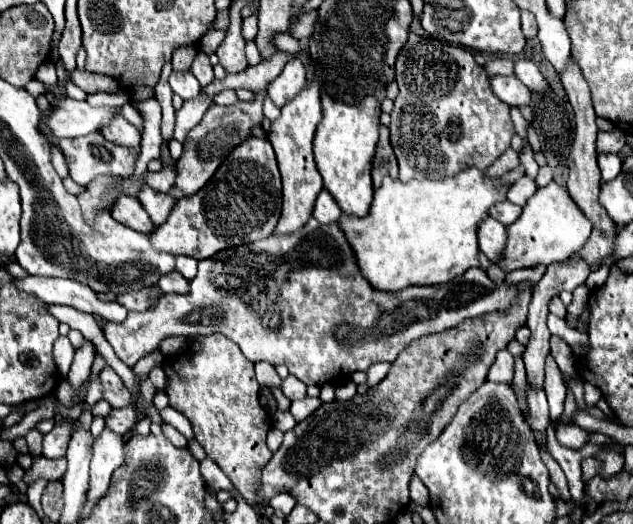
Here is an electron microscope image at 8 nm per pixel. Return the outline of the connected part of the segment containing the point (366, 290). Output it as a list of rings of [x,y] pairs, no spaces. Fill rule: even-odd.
[[[310,219],[302,229],[288,235],[270,235],[268,239],[238,247],[242,255],[230,255],[222,259],[220,253],[198,261],[198,275],[190,281],[190,293],[164,295],[154,311],[128,313],[124,323],[106,323],[104,335],[116,355],[134,367],[136,361],[158,349],[158,343],[170,335],[198,337],[220,333],[232,339],[242,353],[258,363],[268,361],[272,365],[286,363],[290,375],[298,377],[306,385],[324,385],[334,379],[348,377],[354,371],[368,371],[372,363],[394,361],[398,353],[414,339],[430,333],[440,333],[456,327],[464,319],[478,317],[478,305],[492,305],[496,311],[506,311],[518,301],[520,287],[516,283],[502,281],[496,285],[482,269],[468,269],[458,281],[430,287],[406,287],[404,291],[380,291],[374,289],[362,271],[358,269],[354,249],[346,241],[338,223],[318,223]]]

